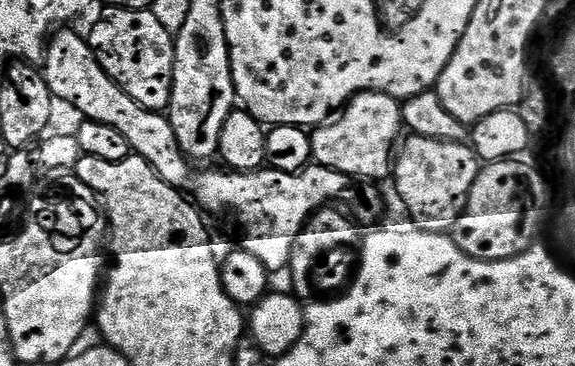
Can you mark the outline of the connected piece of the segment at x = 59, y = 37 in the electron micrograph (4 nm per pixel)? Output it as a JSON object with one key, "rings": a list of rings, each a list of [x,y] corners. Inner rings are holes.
{"rings":[[[59,28],[51,36],[46,47],[44,76],[50,88],[50,94],[56,99],[64,99],[65,102],[72,103],[86,117],[86,120],[108,123],[108,127],[116,127],[116,131],[120,131],[120,135],[124,135],[124,139],[128,139],[131,154],[136,157],[143,157],[156,171],[156,175],[160,175],[160,179],[164,179],[164,183],[168,183],[173,189],[181,189],[192,195],[192,200],[199,210],[205,211],[207,214],[234,213],[239,227],[242,228],[241,248],[247,249],[252,255],[256,255],[256,259],[260,259],[260,263],[264,263],[264,267],[270,270],[271,274],[278,275],[281,269],[283,272],[289,266],[292,247],[300,235],[300,231],[306,226],[306,222],[327,203],[333,202],[330,201],[333,197],[345,195],[346,185],[348,185],[348,179],[345,175],[313,163],[298,173],[285,173],[269,167],[256,169],[252,173],[235,173],[233,171],[213,173],[210,169],[204,170],[203,173],[190,173],[191,162],[180,151],[180,147],[176,143],[176,135],[170,126],[169,116],[140,107],[140,103],[136,103],[136,99],[129,97],[106,74],[104,67],[100,67],[100,63],[94,57],[89,40],[83,34],[81,37],[80,34],[73,33],[70,29],[73,28]]]}

